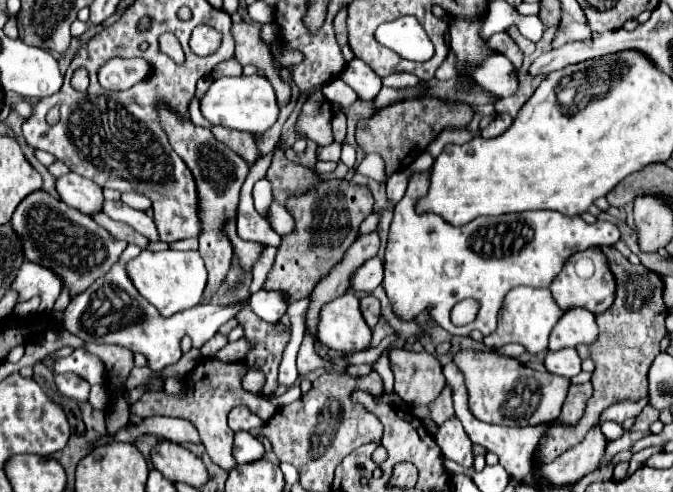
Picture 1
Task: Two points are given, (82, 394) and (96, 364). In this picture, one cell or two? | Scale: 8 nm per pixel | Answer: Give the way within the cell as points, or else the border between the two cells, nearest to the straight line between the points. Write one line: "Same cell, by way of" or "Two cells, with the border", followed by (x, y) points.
Two cells, with the border (55, 376), (59, 374), (73, 373), (77, 374), (77, 376), (80, 376), (81, 378), (84, 378), (91, 385)

